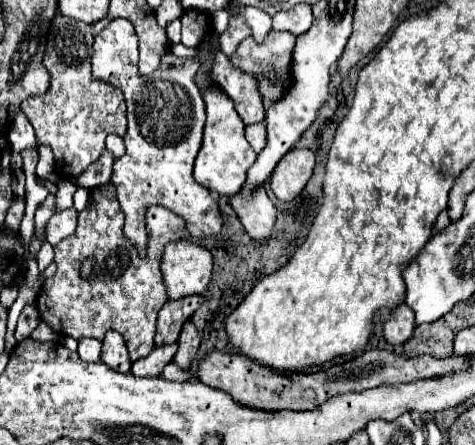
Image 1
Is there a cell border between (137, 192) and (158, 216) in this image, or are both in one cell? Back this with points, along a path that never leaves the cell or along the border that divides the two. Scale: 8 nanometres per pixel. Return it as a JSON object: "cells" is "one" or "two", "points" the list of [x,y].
{"cells":"two","points":[[144,253],[146,253],[148,242],[145,214],[147,213],[147,208],[154,205],[163,206],[163,208],[183,218],[186,224],[187,235]]}

